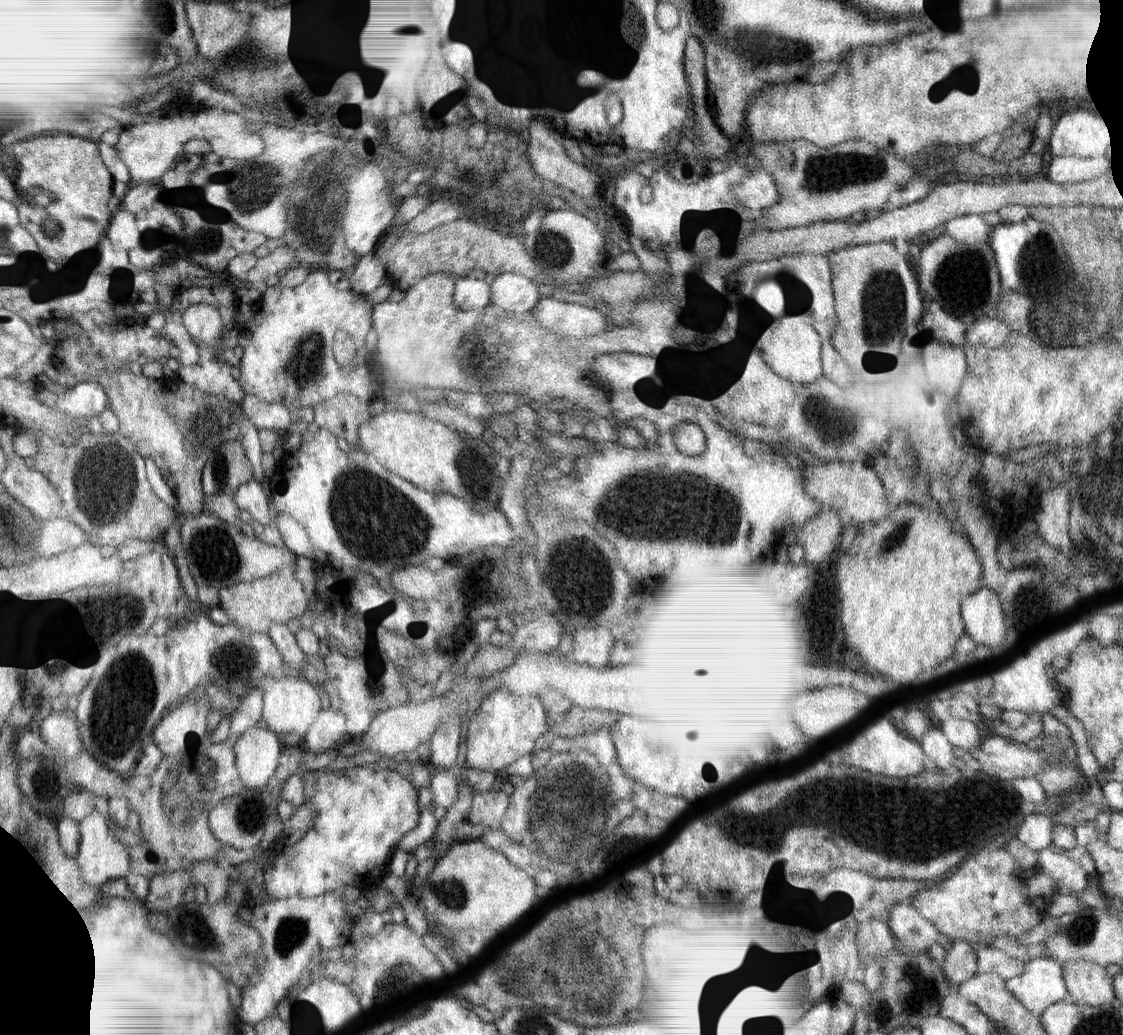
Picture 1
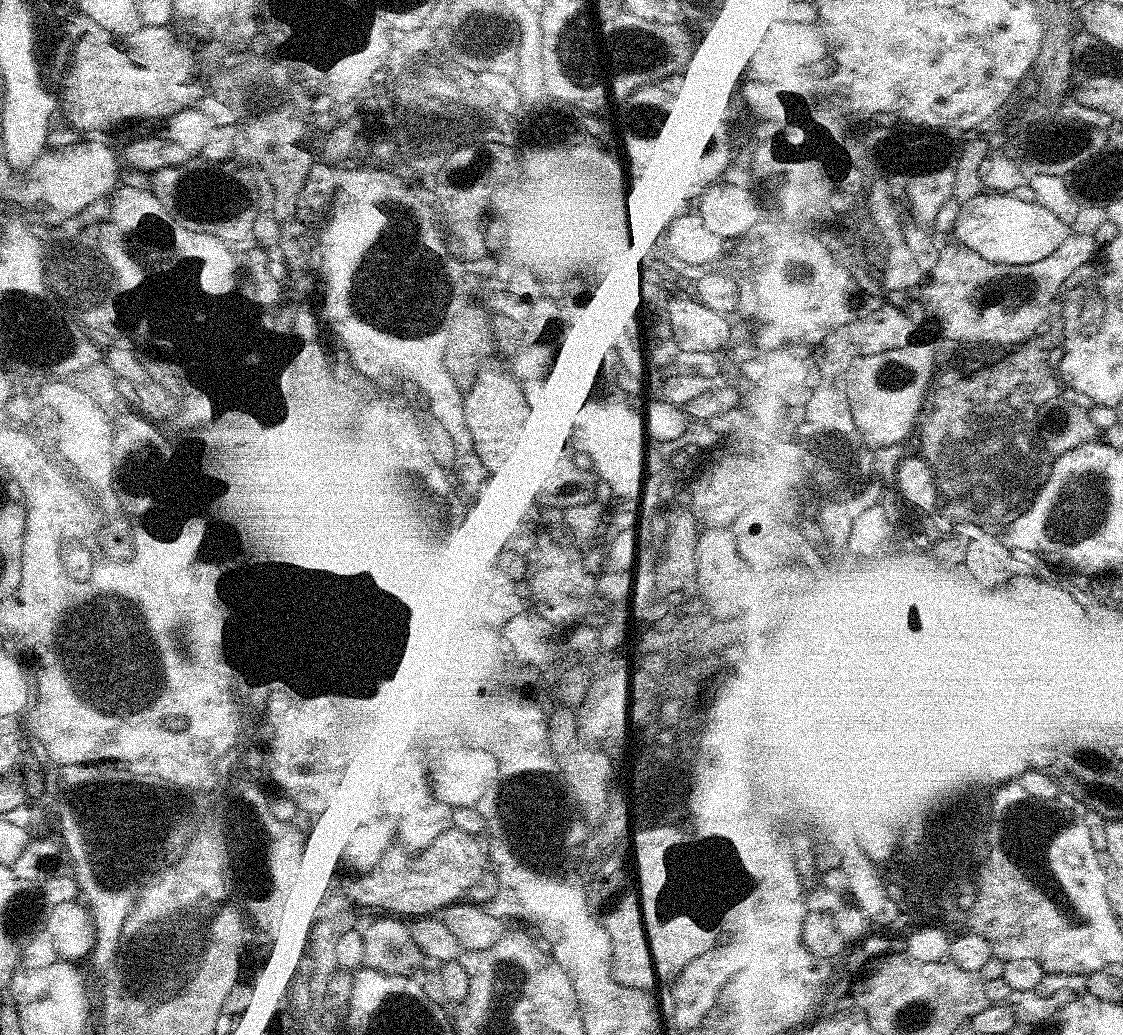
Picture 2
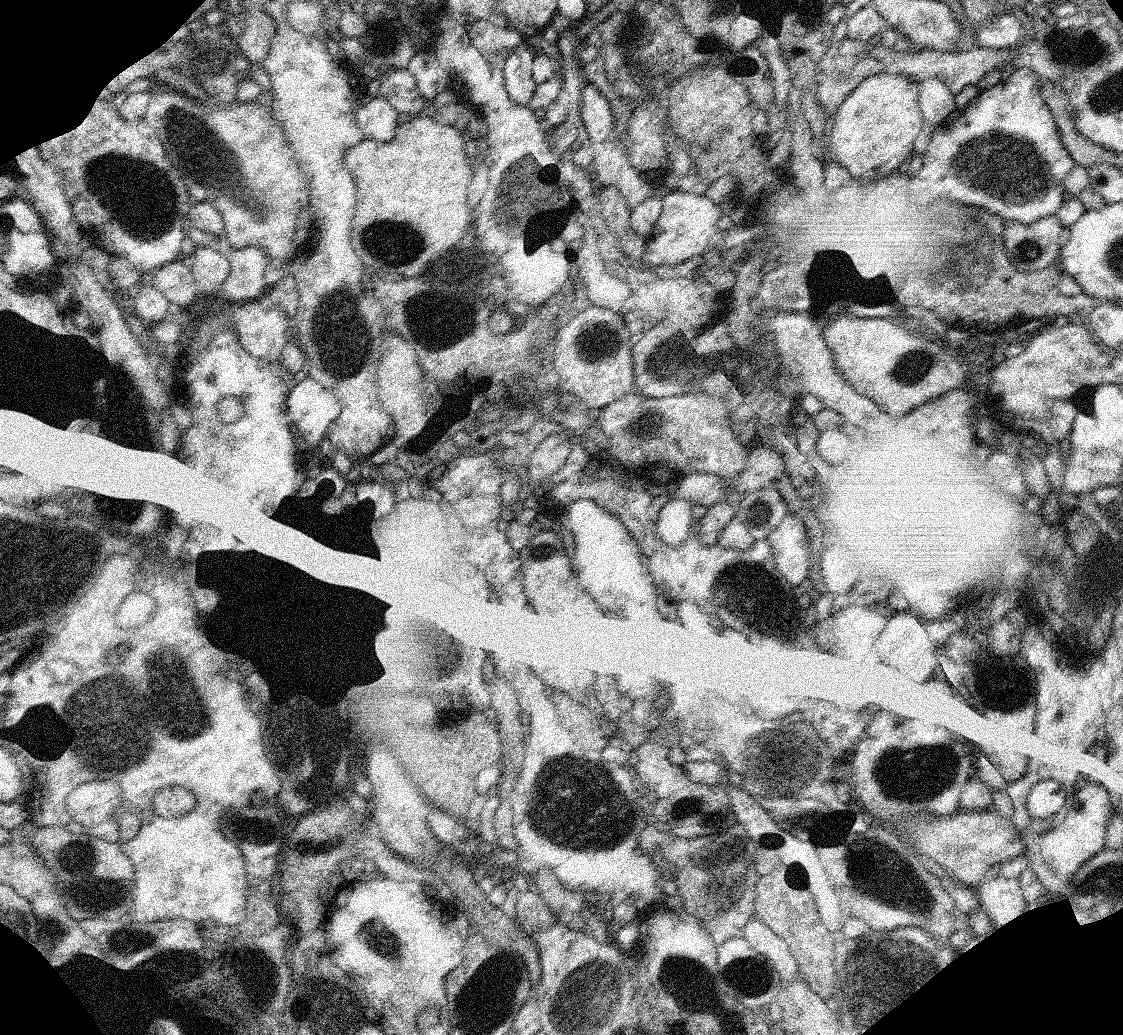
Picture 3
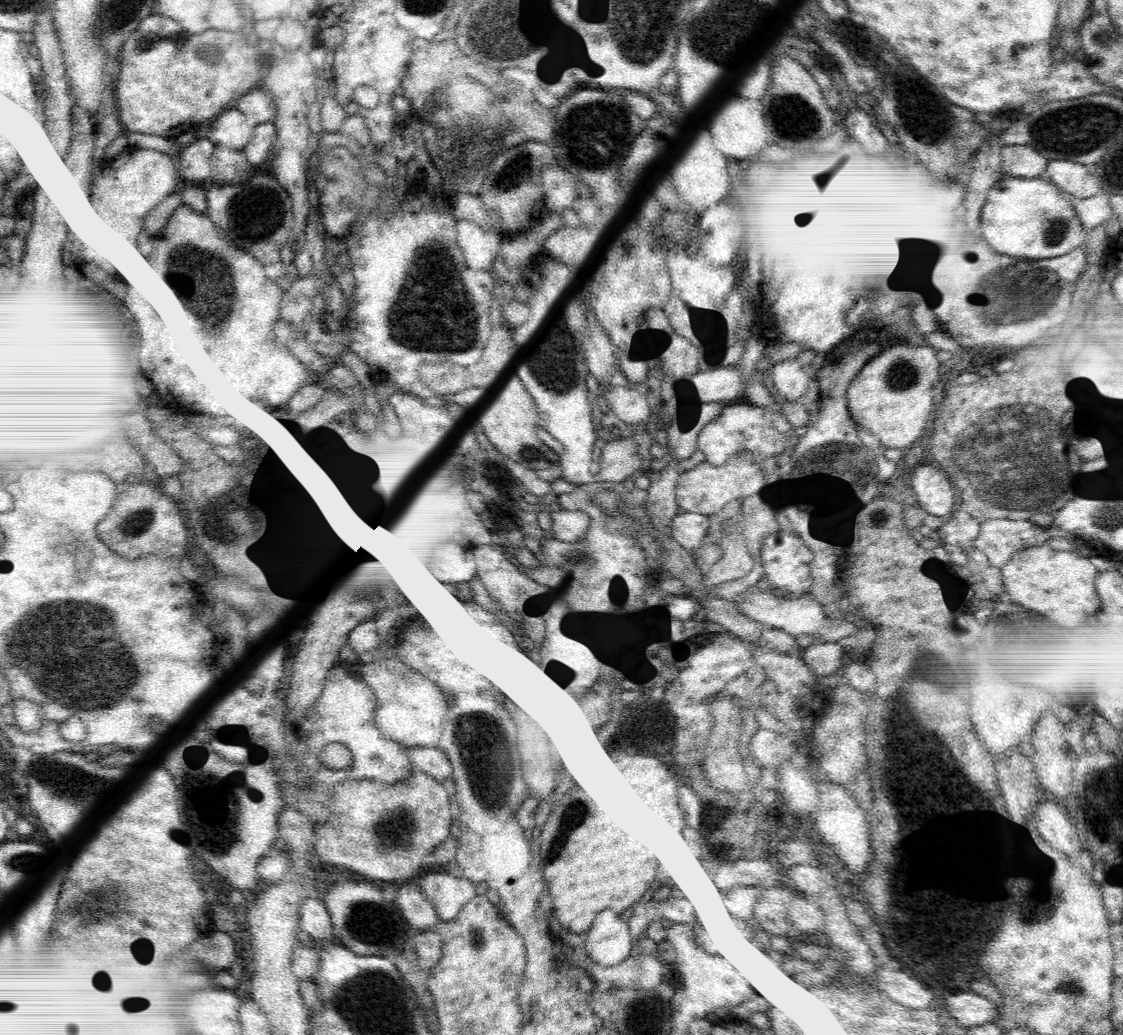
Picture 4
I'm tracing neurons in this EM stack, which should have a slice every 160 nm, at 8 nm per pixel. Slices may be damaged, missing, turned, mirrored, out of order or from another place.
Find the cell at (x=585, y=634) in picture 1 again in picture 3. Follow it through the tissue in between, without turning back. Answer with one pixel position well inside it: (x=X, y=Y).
(x=590, y=348)

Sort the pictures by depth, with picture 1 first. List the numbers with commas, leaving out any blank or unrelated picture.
1, 4, 2, 3

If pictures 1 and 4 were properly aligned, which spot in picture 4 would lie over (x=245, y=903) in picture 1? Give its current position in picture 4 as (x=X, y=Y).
(x=887, y=132)

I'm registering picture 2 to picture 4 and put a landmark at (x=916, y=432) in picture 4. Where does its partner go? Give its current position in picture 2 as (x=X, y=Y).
(x=903, y=423)

